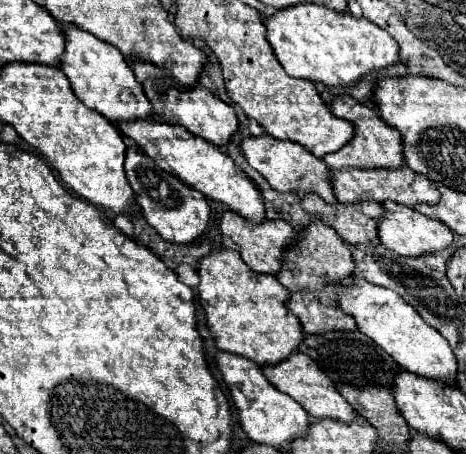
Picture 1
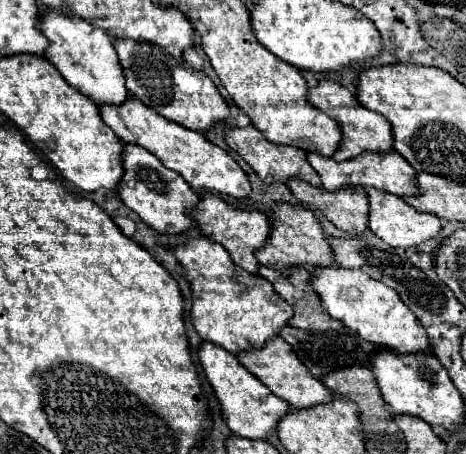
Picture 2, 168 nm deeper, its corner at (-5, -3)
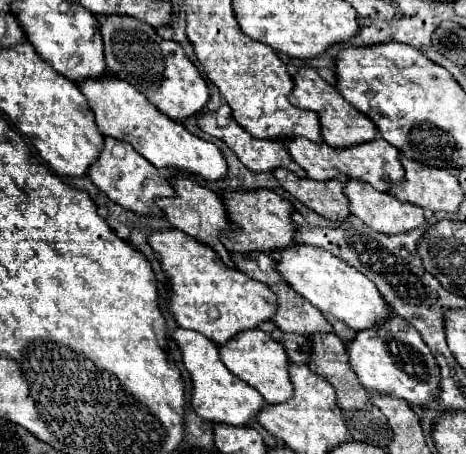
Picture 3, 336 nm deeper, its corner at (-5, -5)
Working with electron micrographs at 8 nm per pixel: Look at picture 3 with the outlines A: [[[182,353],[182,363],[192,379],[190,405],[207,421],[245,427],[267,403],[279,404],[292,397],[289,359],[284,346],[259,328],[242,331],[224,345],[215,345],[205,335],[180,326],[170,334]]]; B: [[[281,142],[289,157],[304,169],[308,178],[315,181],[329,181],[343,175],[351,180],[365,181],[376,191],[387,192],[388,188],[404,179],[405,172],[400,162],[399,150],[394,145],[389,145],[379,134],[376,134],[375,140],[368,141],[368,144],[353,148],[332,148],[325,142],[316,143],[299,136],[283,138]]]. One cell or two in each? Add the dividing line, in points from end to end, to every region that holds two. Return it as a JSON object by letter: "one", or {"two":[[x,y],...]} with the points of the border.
{"A":{"two":[[217,345],[217,352],[221,362],[233,374],[250,384],[266,403]]},"B":"one"}

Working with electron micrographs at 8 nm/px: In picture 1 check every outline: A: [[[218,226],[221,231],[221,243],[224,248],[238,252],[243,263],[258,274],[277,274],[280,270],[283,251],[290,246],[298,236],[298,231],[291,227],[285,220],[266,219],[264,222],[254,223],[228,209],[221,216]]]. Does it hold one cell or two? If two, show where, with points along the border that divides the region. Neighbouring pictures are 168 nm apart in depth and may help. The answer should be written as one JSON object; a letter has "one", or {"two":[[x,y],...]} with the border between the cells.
{"A":"one"}

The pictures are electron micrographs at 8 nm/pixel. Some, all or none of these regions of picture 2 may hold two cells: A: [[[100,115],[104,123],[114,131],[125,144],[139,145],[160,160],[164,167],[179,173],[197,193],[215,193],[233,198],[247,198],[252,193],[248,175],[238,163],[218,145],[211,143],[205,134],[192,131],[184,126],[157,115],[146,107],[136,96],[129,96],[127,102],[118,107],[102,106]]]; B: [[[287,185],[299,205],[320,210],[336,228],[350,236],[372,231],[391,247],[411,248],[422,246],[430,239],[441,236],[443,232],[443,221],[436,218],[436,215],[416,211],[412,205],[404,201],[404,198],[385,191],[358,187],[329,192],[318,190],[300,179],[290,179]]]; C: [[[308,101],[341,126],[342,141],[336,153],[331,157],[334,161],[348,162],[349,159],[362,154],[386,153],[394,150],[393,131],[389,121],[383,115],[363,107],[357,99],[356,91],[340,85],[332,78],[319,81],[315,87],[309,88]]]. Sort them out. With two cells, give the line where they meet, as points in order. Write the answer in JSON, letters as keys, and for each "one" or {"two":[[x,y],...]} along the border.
{"A":"one","B":{"two":[[365,189],[369,204],[367,223],[369,230]]},"C":"one"}

